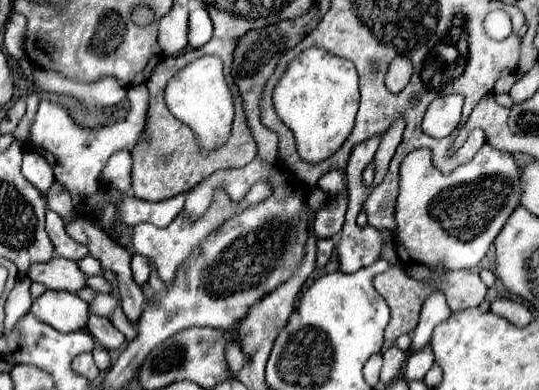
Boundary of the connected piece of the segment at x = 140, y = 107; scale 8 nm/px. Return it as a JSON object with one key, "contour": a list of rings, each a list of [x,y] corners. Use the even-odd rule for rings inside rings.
{"contour":[[[133,86],[129,88],[129,102],[131,102],[131,110],[127,120],[117,122],[117,124],[105,124],[99,128],[87,128],[87,126],[79,126],[65,108],[41,100],[35,120],[29,126],[29,136],[25,140],[25,144],[29,144],[33,152],[41,154],[47,162],[53,164],[55,170],[55,180],[59,184],[65,186],[65,190],[71,194],[73,198],[73,206],[77,210],[79,216],[89,216],[89,220],[93,220],[93,224],[99,224],[99,228],[103,228],[107,234],[113,234],[115,238],[119,238],[117,234],[117,224],[125,226],[125,228],[133,228],[141,222],[149,222],[157,228],[165,228],[171,224],[171,220],[183,210],[185,204],[185,194],[163,200],[163,202],[145,202],[133,196],[127,196],[121,200],[121,204],[111,204],[106,190],[102,187],[100,181],[101,170],[105,168],[109,156],[117,150],[131,150],[145,126],[145,114],[147,114],[147,86]]]}

